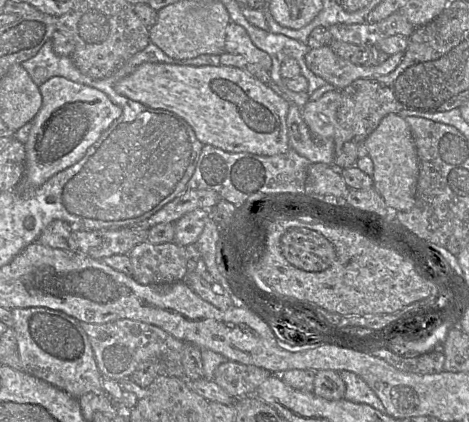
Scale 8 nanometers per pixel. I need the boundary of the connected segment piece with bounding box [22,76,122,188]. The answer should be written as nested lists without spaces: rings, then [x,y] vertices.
[[[54,76],[48,79],[39,86],[39,91],[42,96],[42,105],[32,120],[32,127],[27,142],[24,144],[26,171],[22,184],[28,188],[42,185],[56,173],[82,159],[87,149],[122,114],[121,107],[114,104],[104,92],[84,84],[73,82],[64,77]]]

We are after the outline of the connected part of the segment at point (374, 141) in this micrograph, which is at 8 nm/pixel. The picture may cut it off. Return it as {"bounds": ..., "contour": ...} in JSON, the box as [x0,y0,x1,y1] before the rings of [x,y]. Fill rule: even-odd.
{"bounds":[364,114,419,212],"contour":[[[397,114],[386,115],[365,138],[364,145],[373,162],[373,188],[381,195],[387,207],[397,212],[409,211],[415,202],[419,161],[411,129],[405,119]]]}

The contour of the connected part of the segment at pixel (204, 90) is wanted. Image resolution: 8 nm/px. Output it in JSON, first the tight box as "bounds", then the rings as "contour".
{"bounds":[114,63,289,156],"contour":[[[144,63],[120,79],[114,90],[133,101],[152,109],[164,109],[183,119],[203,146],[210,145],[229,153],[251,153],[275,156],[289,147],[286,117],[288,102],[268,85],[245,71],[232,66],[189,66],[166,63]]]}

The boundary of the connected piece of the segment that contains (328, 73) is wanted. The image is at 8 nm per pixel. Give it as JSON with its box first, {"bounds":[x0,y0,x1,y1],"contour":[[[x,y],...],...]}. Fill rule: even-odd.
{"bounds":[305,46,403,90],"contour":[[[322,46],[310,49],[305,63],[316,76],[342,90],[357,79],[389,74],[399,65],[403,54],[392,54],[379,65],[359,66],[341,58],[329,46]]]}

